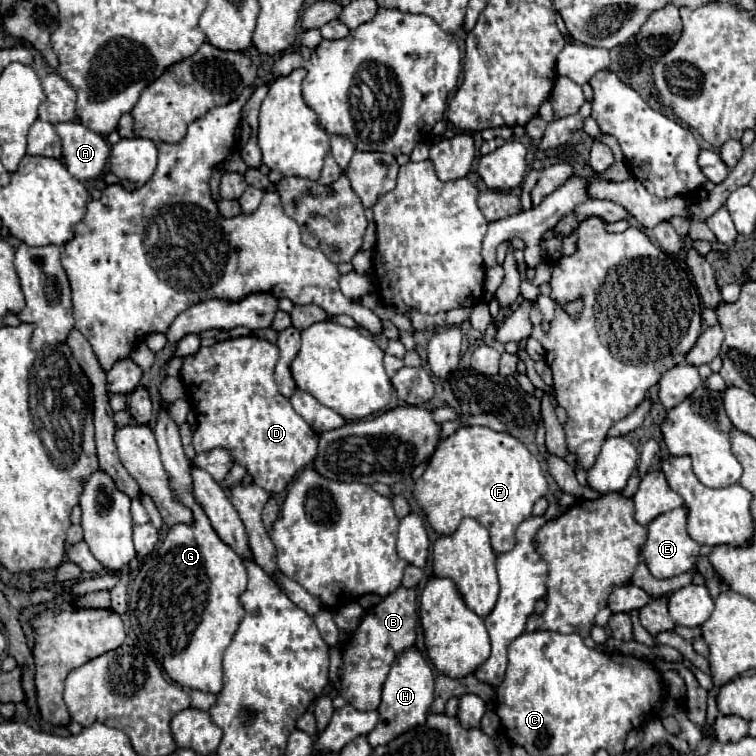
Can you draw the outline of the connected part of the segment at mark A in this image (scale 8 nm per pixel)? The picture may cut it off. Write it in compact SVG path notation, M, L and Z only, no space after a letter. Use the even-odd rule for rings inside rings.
M79 121L57 123L57 135L63 143L63 161L77 181L93 181L101 175L109 159L109 143Z

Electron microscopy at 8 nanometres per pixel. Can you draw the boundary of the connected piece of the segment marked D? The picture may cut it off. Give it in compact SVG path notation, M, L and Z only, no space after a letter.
M259 337L225 339L211 347L201 347L197 353L185 357L181 381L189 389L197 409L197 431L193 435L193 447L197 453L225 447L233 449L233 459L247 467L253 483L261 485L269 493L281 493L297 473L301 473L317 455L319 435L307 425L307 421L295 413L289 399L277 393L273 369L279 361L279 347Z

